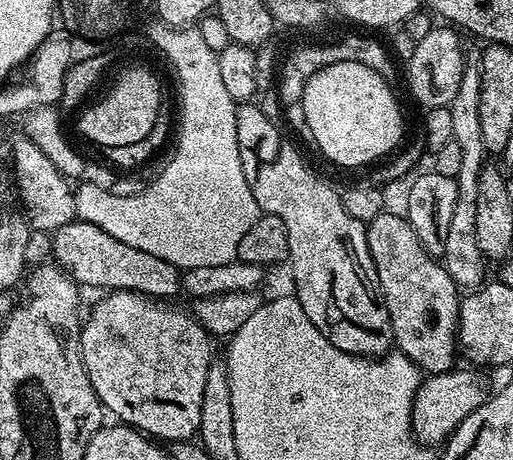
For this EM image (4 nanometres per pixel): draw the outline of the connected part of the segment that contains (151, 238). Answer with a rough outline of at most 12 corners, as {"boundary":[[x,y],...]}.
{"boundary":[[196,28],[157,38],[181,131],[135,196],[73,190],[80,221],[176,266],[243,240],[238,103]]}

